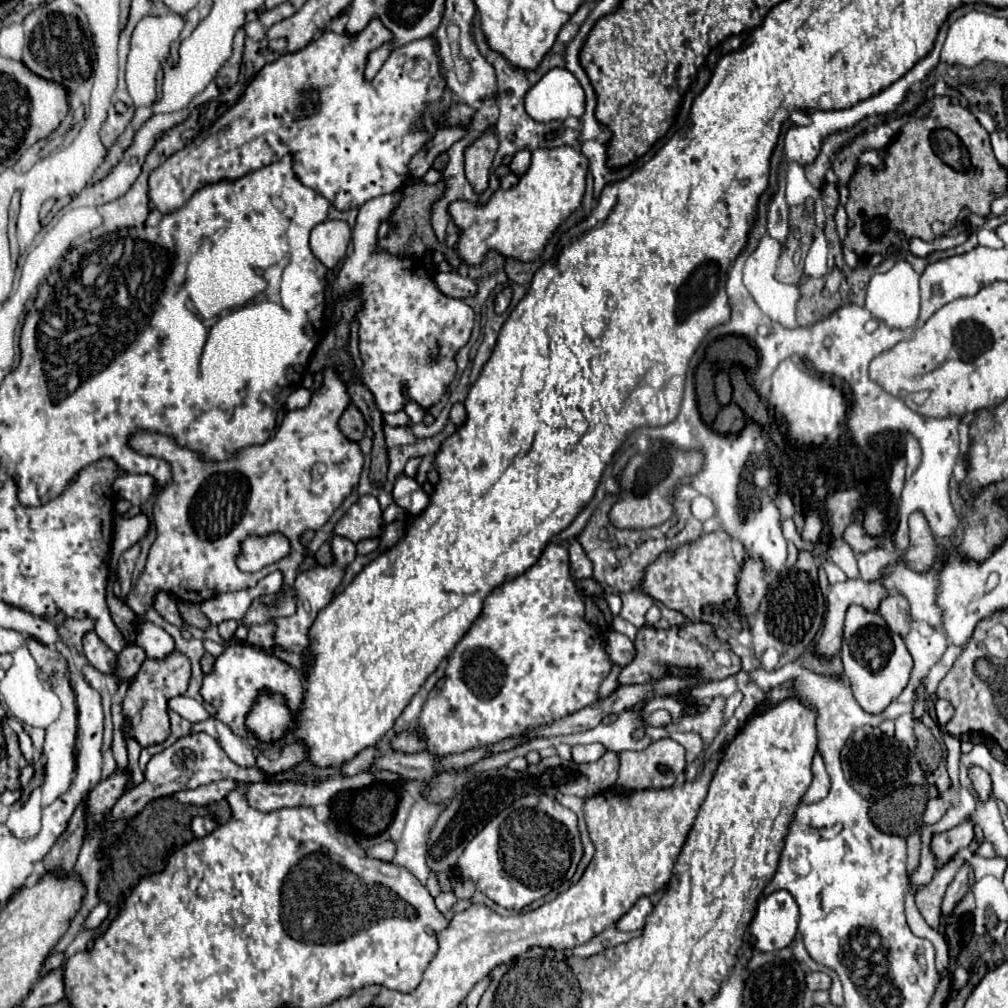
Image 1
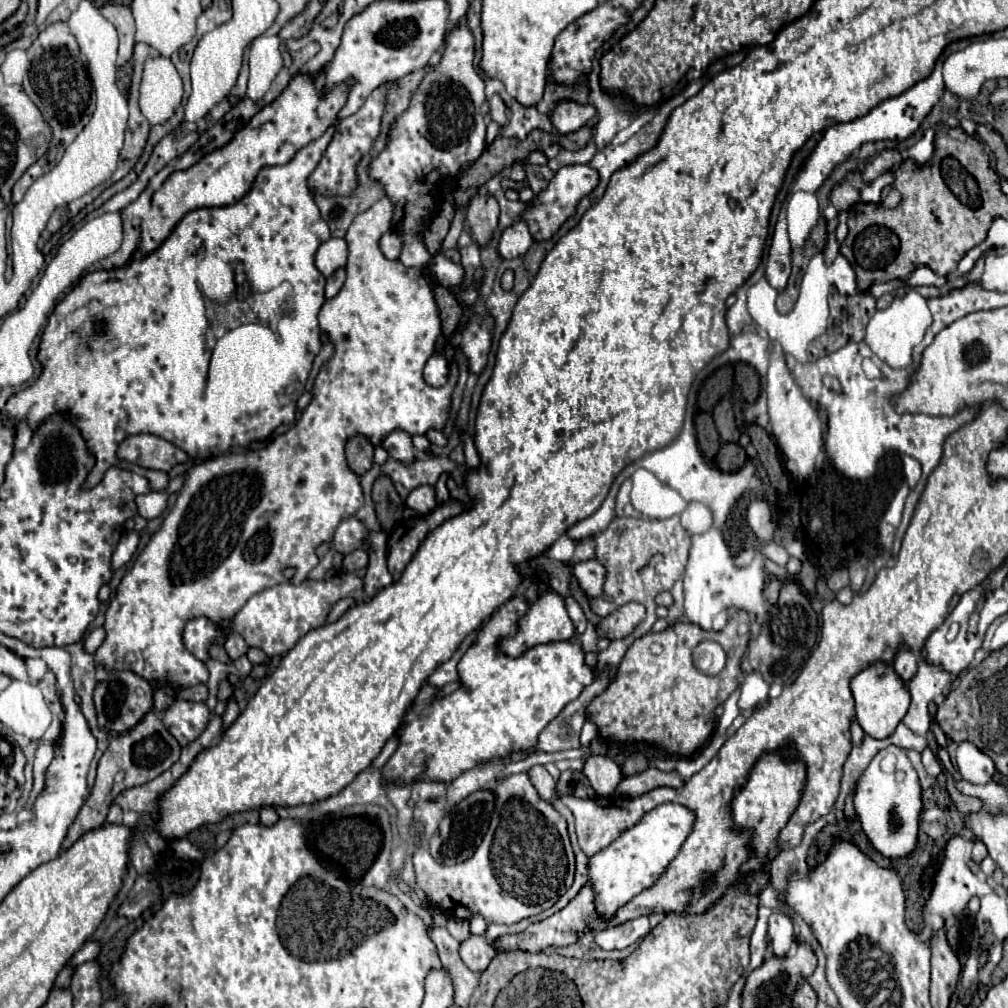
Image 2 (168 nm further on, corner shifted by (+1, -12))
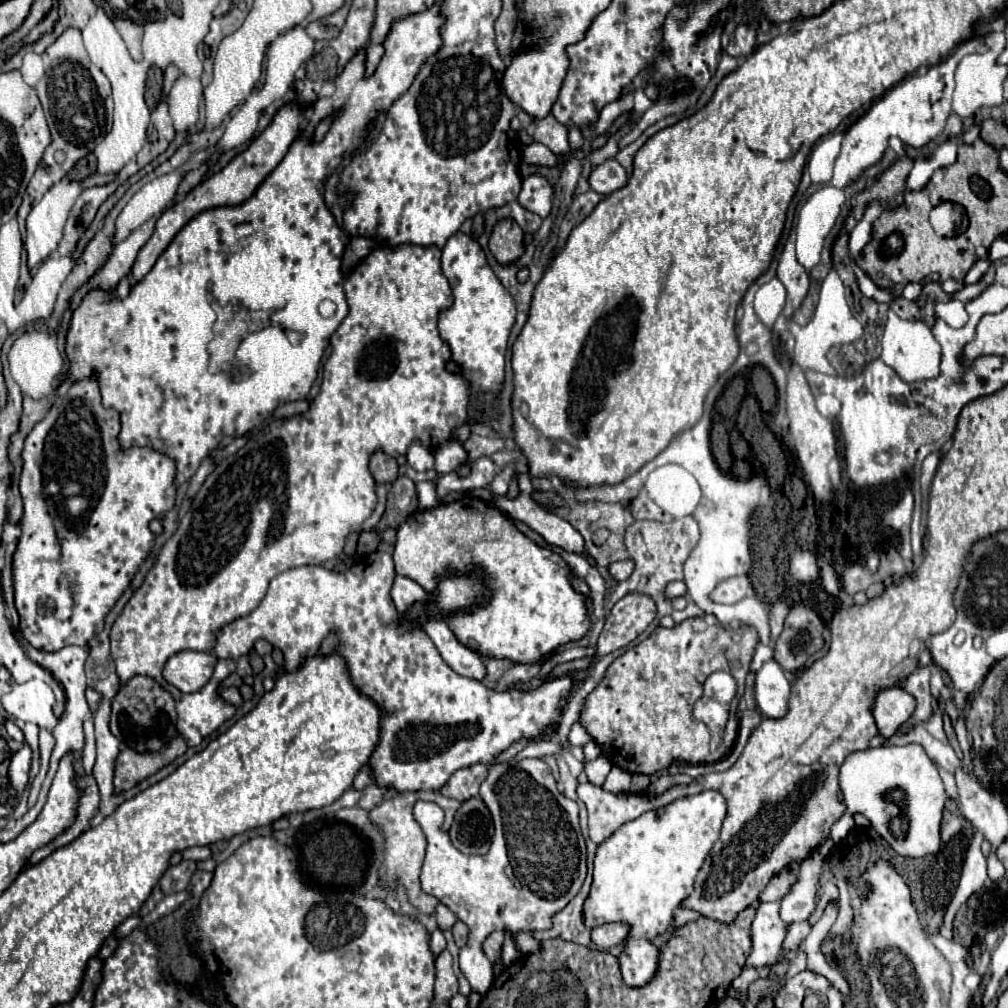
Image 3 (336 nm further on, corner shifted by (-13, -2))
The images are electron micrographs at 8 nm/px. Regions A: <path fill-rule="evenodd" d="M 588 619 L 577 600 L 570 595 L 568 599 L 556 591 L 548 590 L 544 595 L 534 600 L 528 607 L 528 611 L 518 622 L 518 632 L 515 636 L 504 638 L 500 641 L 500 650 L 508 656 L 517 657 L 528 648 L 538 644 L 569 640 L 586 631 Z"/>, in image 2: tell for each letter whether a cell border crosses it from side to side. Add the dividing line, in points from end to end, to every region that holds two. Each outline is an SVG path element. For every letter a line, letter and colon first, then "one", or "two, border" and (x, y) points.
A: two, border (567, 599), (568, 615), (573, 623), (576, 635)

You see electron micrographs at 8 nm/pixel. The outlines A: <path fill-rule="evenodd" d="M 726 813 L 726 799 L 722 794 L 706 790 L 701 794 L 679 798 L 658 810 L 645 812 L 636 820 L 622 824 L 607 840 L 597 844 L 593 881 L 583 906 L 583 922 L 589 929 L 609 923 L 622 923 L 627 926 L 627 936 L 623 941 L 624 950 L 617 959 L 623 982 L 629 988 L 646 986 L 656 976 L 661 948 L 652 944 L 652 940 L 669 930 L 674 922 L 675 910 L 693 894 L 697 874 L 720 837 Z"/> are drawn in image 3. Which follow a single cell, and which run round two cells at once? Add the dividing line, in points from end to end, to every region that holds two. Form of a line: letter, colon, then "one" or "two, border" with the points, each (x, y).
A: one

